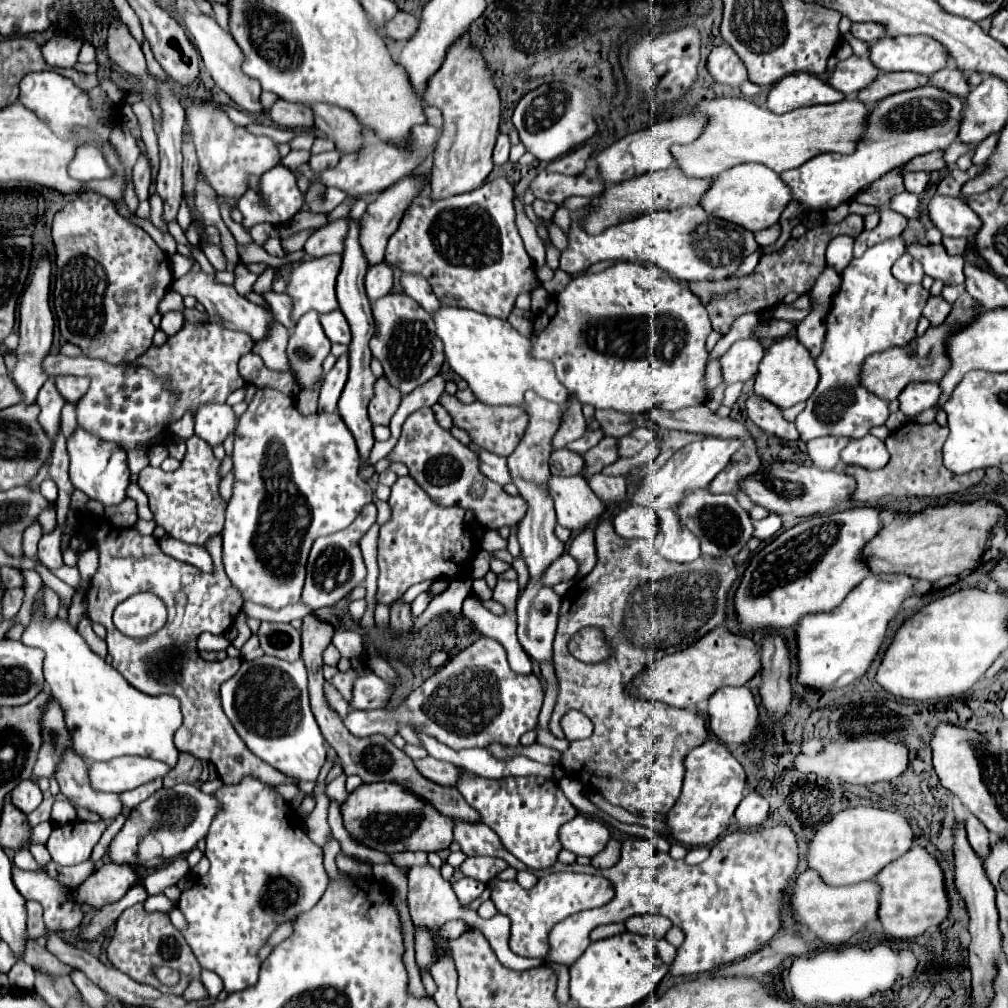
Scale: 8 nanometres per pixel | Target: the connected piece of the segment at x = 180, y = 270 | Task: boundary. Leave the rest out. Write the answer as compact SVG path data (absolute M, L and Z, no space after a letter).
M175 253L173 256L171 256L169 259L169 265L173 277L178 279L187 274L191 269L193 261L194 260L192 258L185 257L179 253Z

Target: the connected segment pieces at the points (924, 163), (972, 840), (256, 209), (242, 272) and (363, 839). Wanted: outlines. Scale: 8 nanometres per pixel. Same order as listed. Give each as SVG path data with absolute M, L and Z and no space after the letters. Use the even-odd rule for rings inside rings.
M932 151L932 153L920 155L920 157L914 157L912 161L908 161L906 167L904 167L904 171L922 169L922 171L930 173L930 171L942 171L944 167L946 167L946 163L944 163L944 151Z
M968 815L964 823L966 823L966 833L968 833L968 843L970 843L970 847L972 847L980 857L986 857L986 855L988 855L988 849L990 849L988 829L986 829L974 815Z
M282 165L272 167L272 171L266 171L260 177L260 185L258 189L248 189L240 201L238 201L238 209L244 213L244 227L252 227L256 223L272 223L276 227L284 225L286 221L290 221L302 207L302 191L296 185L296 177ZM266 197L266 205L260 205L260 199Z
M238 265L238 267L234 269L234 273L236 273L236 283L234 283L234 287L240 289L240 295L248 295L248 293L252 293L252 285L256 283L258 275L250 273L244 265Z
M362 783L346 803L342 805L344 825L350 835L366 847L378 849L382 853L398 851L442 851L454 841L454 821L440 815L432 803L412 795L400 787L400 783Z

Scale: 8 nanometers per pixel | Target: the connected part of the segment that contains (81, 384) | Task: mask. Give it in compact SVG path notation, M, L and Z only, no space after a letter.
M56 375L54 383L66 401L76 403L86 393L90 379L88 377L74 377L74 375Z

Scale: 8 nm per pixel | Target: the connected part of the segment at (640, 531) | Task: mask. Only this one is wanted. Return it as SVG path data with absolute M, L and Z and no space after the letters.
M624 505L614 515L614 529L624 539L654 539L658 533L658 517L654 511L642 507L642 505Z

